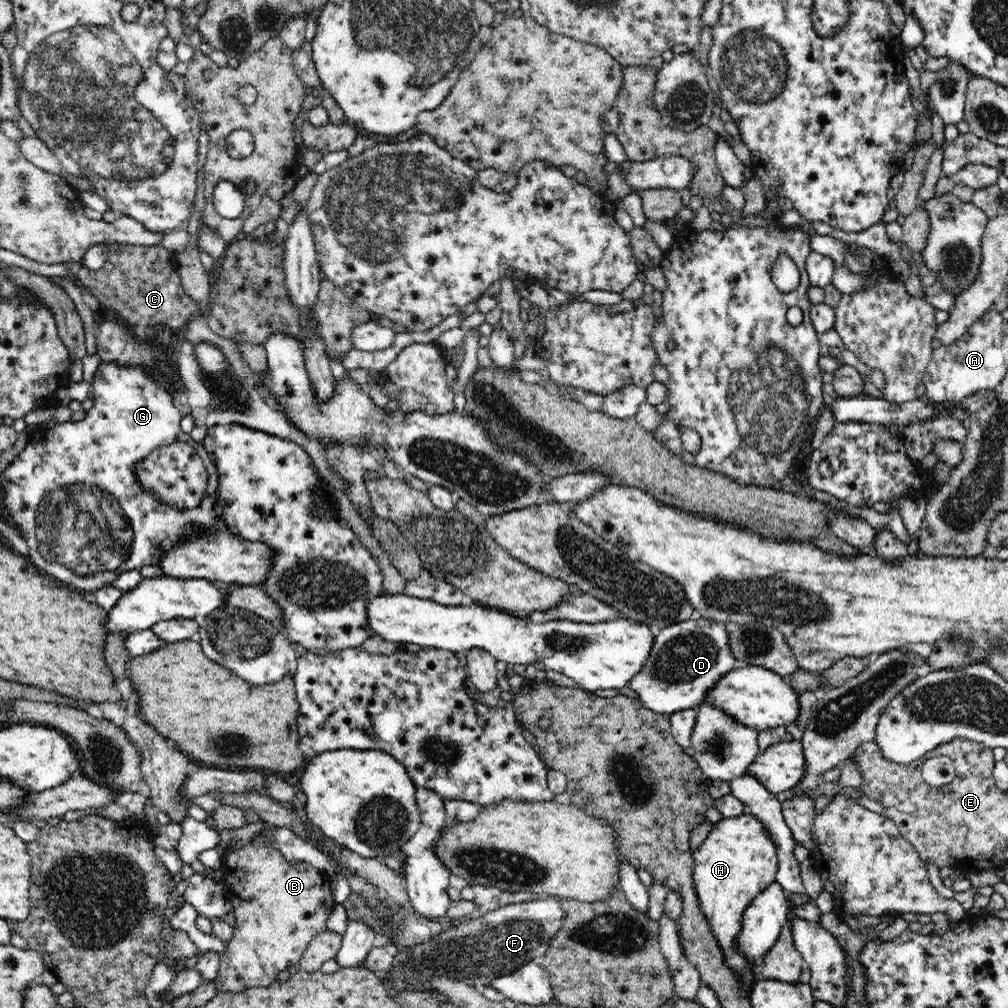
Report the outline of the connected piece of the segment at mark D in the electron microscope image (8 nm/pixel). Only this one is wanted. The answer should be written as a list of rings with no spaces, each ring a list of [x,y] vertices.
[[[701,617],[697,620],[685,620],[678,624],[671,624],[669,627],[664,627],[660,629],[660,633],[655,636],[654,642],[652,643],[651,651],[647,656],[646,662],[642,665],[642,668],[639,668],[639,671],[632,677],[632,680],[629,682],[630,688],[636,691],[638,695],[638,700],[650,710],[654,710],[660,714],[668,714],[689,709],[690,707],[699,706],[705,699],[705,694],[718,682],[718,679],[721,676],[724,676],[726,672],[730,672],[730,669],[735,667],[735,658],[732,654],[732,651],[729,647],[728,642],[728,633],[723,625],[717,624],[717,621],[714,621],[710,618]]]

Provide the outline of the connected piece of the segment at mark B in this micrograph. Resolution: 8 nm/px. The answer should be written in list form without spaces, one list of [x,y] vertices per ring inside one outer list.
[[[254,840],[242,848],[226,850],[222,872],[226,899],[235,909],[236,927],[233,938],[225,945],[226,953],[220,953],[220,970],[214,985],[217,992],[240,992],[245,988],[265,987],[277,981],[277,974],[289,966],[298,964],[306,947],[314,936],[327,930],[326,920],[337,904],[331,887],[331,877],[310,864],[294,864],[284,858],[278,849]]]

